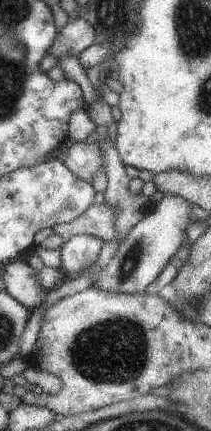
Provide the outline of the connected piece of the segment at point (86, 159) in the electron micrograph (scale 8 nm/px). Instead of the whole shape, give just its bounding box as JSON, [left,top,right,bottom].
[61,144,103,183]

